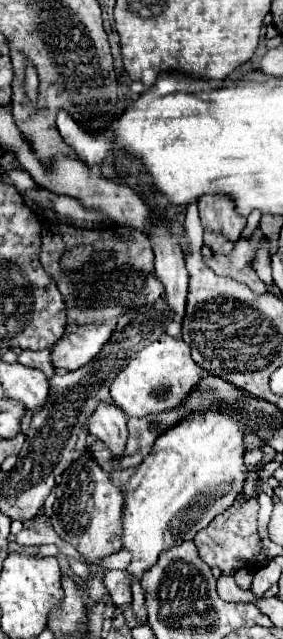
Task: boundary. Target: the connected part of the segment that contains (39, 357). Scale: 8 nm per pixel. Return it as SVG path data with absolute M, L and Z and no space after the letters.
M45 349L45 351L23 351L17 361L27 365L27 367L35 367L35 369L43 371L51 379L55 375L55 367L49 361L49 353L51 353L49 349Z

